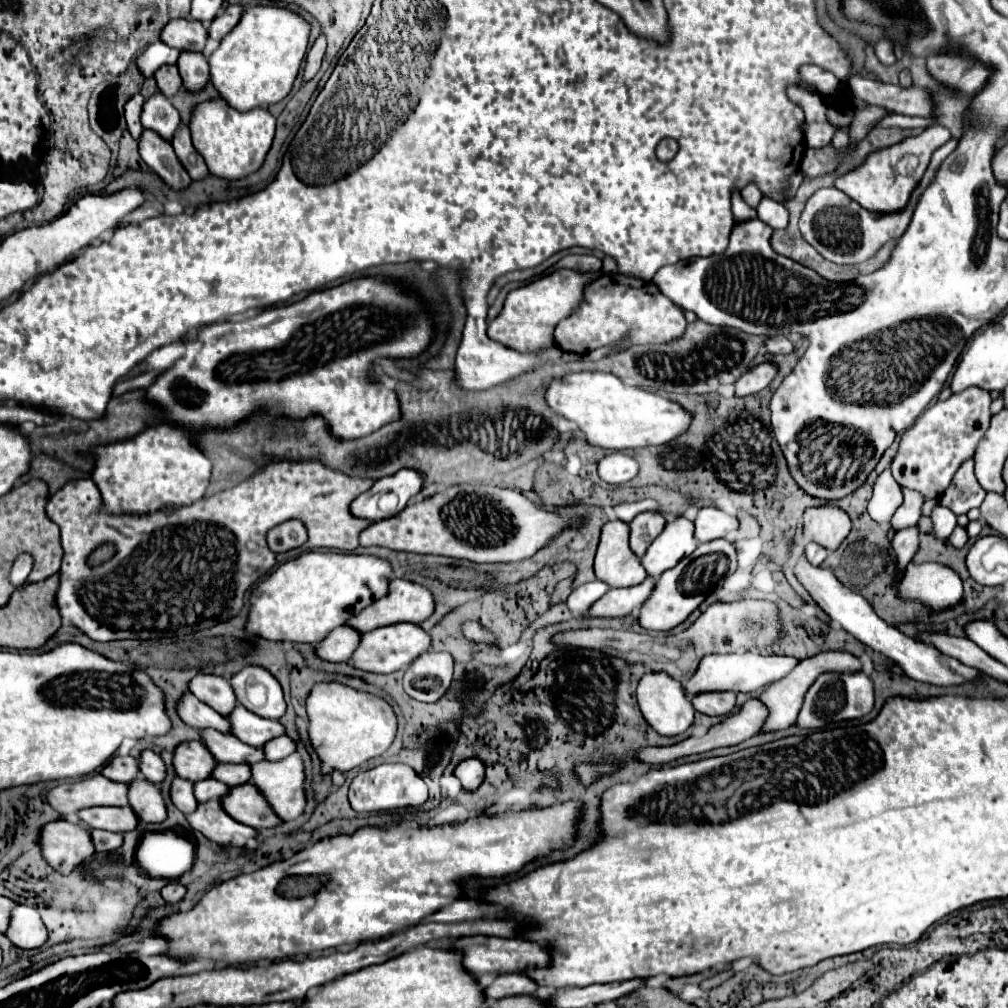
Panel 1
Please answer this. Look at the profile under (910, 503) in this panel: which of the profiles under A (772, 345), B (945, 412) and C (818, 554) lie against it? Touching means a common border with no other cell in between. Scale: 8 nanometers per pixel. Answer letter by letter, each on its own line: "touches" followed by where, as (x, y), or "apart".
A: apart
B: touches (915, 491)
C: apart

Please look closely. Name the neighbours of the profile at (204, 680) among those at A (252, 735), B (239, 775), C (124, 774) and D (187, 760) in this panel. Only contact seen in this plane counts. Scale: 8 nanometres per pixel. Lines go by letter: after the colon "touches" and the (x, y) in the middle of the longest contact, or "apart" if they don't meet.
A: touches (231, 710)
B: apart
C: apart
D: apart

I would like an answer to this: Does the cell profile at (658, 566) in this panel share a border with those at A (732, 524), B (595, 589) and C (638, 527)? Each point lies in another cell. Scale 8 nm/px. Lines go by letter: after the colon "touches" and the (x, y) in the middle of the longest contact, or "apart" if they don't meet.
A: touches (693, 531)
B: apart
C: touches (655, 538)

